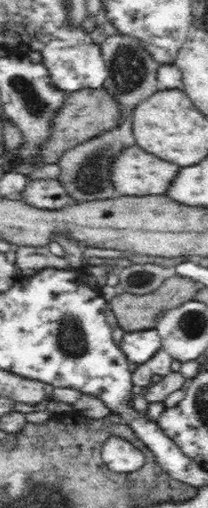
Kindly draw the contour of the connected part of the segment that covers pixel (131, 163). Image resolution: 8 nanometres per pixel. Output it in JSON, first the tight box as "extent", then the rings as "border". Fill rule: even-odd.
{"extent":[112,145,180,195],"border":[[[136,145],[116,159],[118,165],[112,169],[112,177],[120,195],[162,195],[180,171],[178,165],[162,161]]]}

